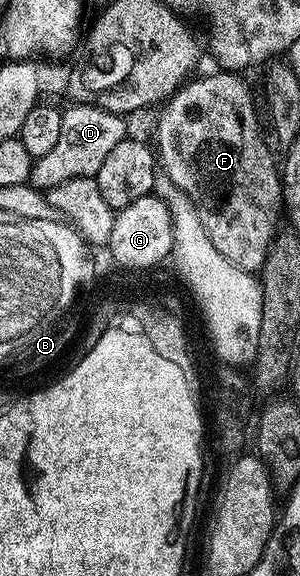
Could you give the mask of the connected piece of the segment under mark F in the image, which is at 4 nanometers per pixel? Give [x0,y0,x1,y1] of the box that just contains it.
[156,69,283,273]

